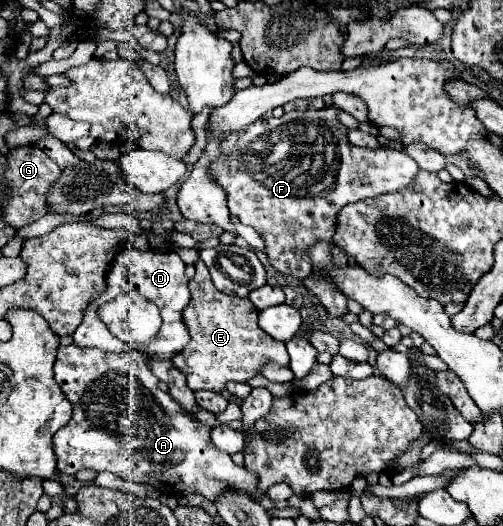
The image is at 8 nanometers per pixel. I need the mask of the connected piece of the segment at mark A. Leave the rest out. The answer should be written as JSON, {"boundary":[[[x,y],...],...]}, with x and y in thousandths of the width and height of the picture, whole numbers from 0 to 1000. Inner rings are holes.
{"boundary":[[[151,654],[119,658],[107,688],[107,715],[143,768],[143,798],[107,825],[107,856],[119,897],[147,905],[167,890],[187,897],[215,894],[266,920],[298,920],[330,939],[398,939],[417,954],[429,954],[449,932],[469,932],[509,951],[525,970],[545,970],[545,954],[533,939],[513,932],[509,901],[493,897],[485,886],[469,886],[449,859],[437,859],[421,844],[421,814],[406,802],[382,798],[382,791],[366,791],[366,776],[358,776],[338,749],[314,741],[314,719],[298,707],[282,669],[254,665],[219,673],[199,662],[159,662]]]}

